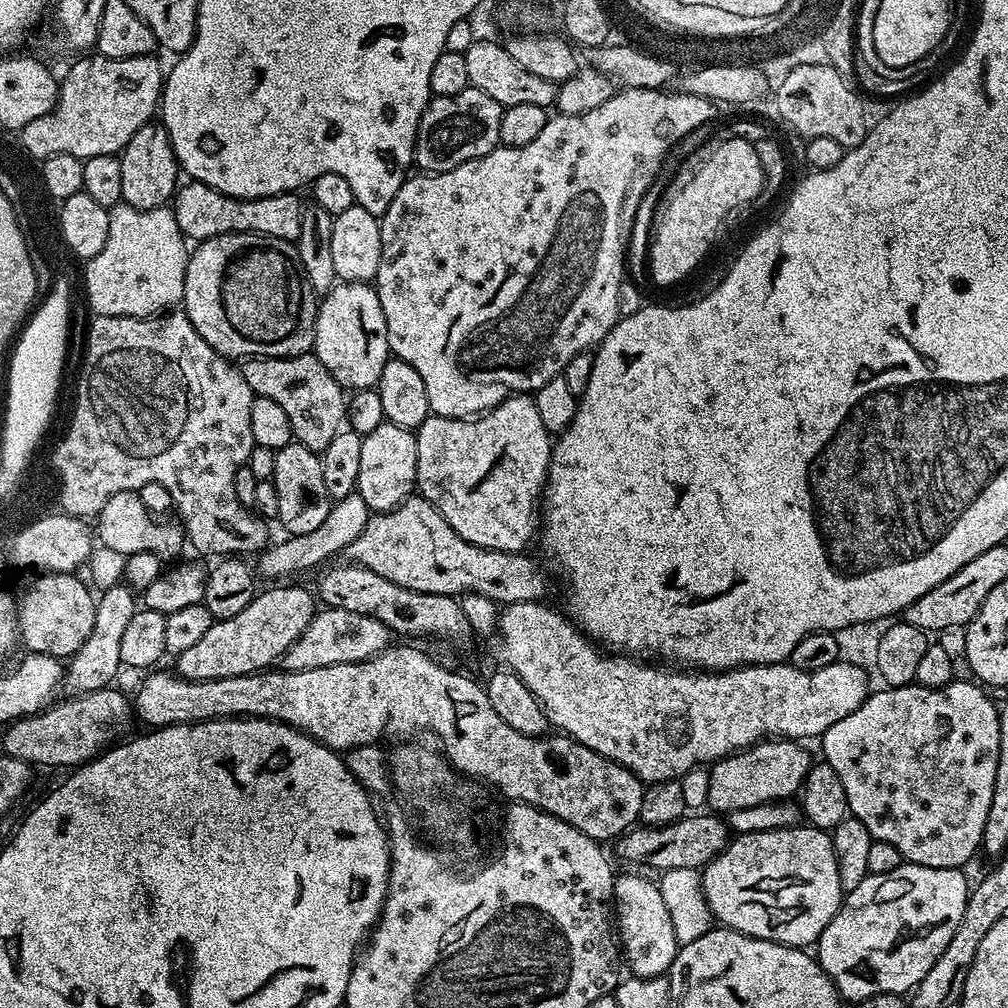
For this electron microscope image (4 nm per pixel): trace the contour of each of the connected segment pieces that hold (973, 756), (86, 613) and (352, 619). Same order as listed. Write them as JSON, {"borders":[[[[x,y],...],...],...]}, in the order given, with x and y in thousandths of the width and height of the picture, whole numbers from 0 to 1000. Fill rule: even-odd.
{"borders":[[[[944,674],[933,683],[920,683],[908,677],[896,679],[894,683],[884,681],[876,684],[878,687],[866,686],[860,694],[847,704],[847,708],[839,708],[835,716],[827,716],[823,724],[819,724],[815,731],[817,737],[816,753],[831,768],[835,781],[839,783],[839,796],[842,807],[860,816],[866,833],[883,835],[897,848],[902,857],[914,857],[924,861],[955,862],[956,856],[973,840],[978,819],[978,808],[982,808],[982,792],[986,792],[986,772],[990,764],[990,748],[992,747],[992,704],[989,695],[984,695],[977,684],[971,678],[961,675]]],[[[45,567],[35,572],[37,575],[32,583],[25,585],[24,592],[19,592],[16,600],[18,635],[21,640],[25,639],[29,648],[68,653],[89,631],[96,596],[90,591],[88,580],[77,572],[65,567]]],[[[321,601],[311,611],[308,621],[300,627],[296,637],[292,637],[288,645],[284,645],[280,653],[280,663],[284,667],[295,667],[315,665],[315,661],[331,661],[339,657],[359,657],[380,647],[390,635],[390,628],[370,612]]]]}

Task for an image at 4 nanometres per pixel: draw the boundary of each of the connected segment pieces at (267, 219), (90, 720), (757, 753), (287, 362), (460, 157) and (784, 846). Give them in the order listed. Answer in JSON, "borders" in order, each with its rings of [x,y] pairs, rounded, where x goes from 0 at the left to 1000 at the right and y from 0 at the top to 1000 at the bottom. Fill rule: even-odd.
{"borders":[[[[187,181],[176,189],[173,195],[173,209],[179,229],[188,239],[207,238],[229,230],[252,230],[255,234],[271,234],[277,238],[296,236],[296,228],[300,228],[300,212],[303,203],[298,202],[294,190],[281,190],[275,194],[237,198],[231,194],[220,192],[203,183]]],[[[115,681],[95,684],[83,689],[63,692],[44,703],[43,706],[22,714],[13,714],[3,723],[3,749],[24,754],[29,760],[49,758],[60,762],[63,758],[78,760],[94,754],[104,745],[111,726],[115,726],[130,711],[132,699],[115,684]]],[[[763,732],[754,737],[730,746],[726,750],[720,750],[717,754],[705,759],[702,766],[703,790],[701,801],[710,808],[721,808],[728,804],[740,804],[740,800],[756,800],[756,796],[765,794],[781,794],[789,791],[797,783],[798,773],[802,763],[806,761],[807,751],[802,751],[802,746],[797,737],[777,732]]],[[[312,351],[252,353],[241,358],[240,368],[250,390],[268,395],[280,403],[284,415],[288,415],[293,439],[304,442],[304,446],[314,450],[321,448],[330,438],[331,431],[342,424],[345,408],[342,386]]],[[[467,85],[458,89],[458,93],[430,95],[415,125],[413,148],[409,151],[412,166],[421,173],[441,171],[458,165],[458,161],[486,153],[496,143],[500,109],[486,93],[478,93],[478,89]]],[[[805,819],[773,821],[723,832],[710,852],[696,863],[694,878],[698,880],[698,890],[707,910],[717,920],[726,921],[737,929],[797,941],[813,933],[838,888],[831,875],[831,855],[827,851],[825,830],[818,822]]]]}

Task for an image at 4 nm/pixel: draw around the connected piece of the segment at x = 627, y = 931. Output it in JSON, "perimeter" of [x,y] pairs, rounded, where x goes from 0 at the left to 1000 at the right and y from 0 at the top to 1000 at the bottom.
{"perimeter":[[[612,868],[607,874],[607,891],[609,909],[613,914],[613,933],[617,938],[622,963],[637,970],[660,967],[666,961],[673,938],[654,876],[639,869]]]}

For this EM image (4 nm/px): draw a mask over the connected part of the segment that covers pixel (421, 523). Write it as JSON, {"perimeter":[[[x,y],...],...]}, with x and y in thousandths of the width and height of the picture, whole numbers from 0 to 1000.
{"perimeter":[[[416,490],[403,493],[391,506],[366,511],[363,526],[359,526],[355,534],[351,534],[351,538],[343,546],[343,552],[348,559],[369,565],[395,581],[417,586],[419,589],[455,592],[457,589],[473,587],[486,593],[494,601],[503,601],[527,595],[539,596],[540,586],[544,583],[544,575],[540,572],[539,565],[524,553],[524,550],[482,546],[462,538],[452,529],[450,522],[446,522],[446,518],[442,518],[442,514],[435,510],[433,503]]]}

